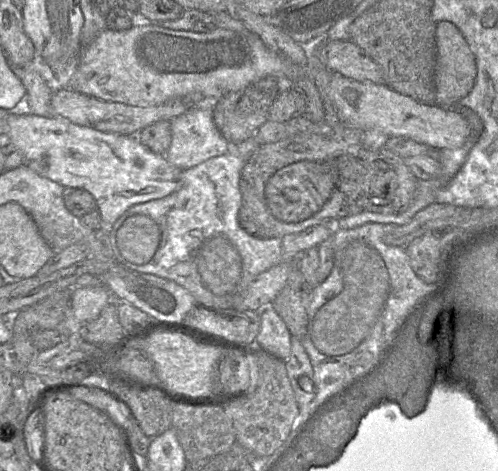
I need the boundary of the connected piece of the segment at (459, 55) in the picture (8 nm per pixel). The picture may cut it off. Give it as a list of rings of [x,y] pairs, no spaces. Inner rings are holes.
[[[441,21],[436,25],[436,104],[444,108],[454,108],[474,87],[477,65],[467,41],[461,31],[451,22]]]

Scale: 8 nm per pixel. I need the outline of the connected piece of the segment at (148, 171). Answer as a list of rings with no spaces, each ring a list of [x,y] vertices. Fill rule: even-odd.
[[[10,113],[8,125],[8,133],[3,138],[22,153],[23,164],[64,188],[84,189],[94,197],[101,216],[98,232],[105,241],[114,222],[128,208],[163,198],[180,186],[181,170],[171,165],[166,156],[144,146],[137,135],[102,132],[58,116],[33,114]]]

